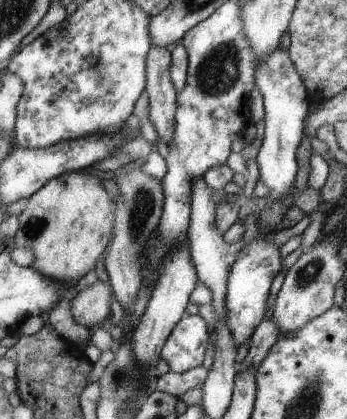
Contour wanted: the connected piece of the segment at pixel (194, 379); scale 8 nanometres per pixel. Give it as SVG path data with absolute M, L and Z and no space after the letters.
M202 365L190 368L183 373L167 371L162 376L157 377L154 383L154 390L166 392L170 396L180 397L186 390L191 388L201 388L207 372Z

